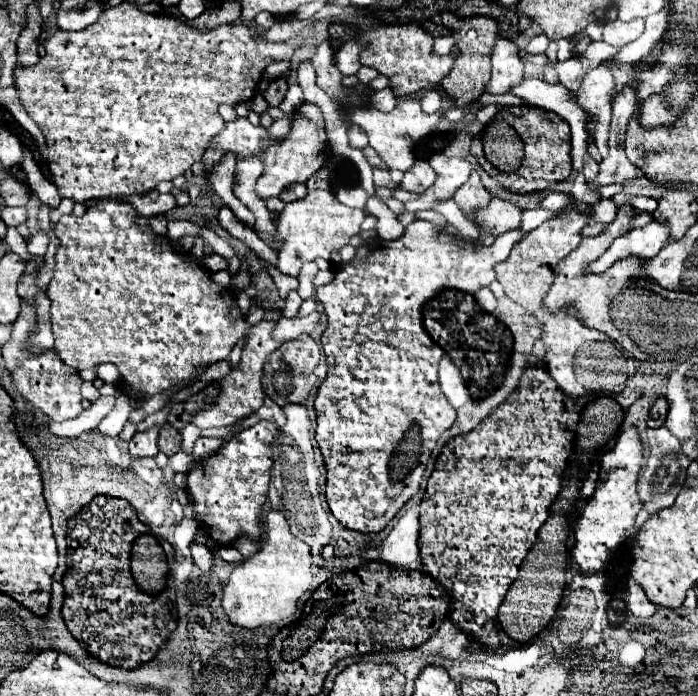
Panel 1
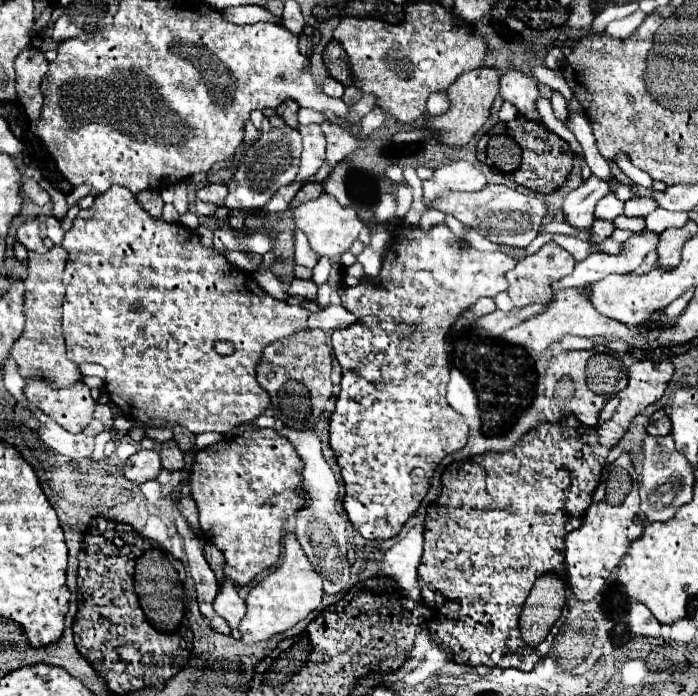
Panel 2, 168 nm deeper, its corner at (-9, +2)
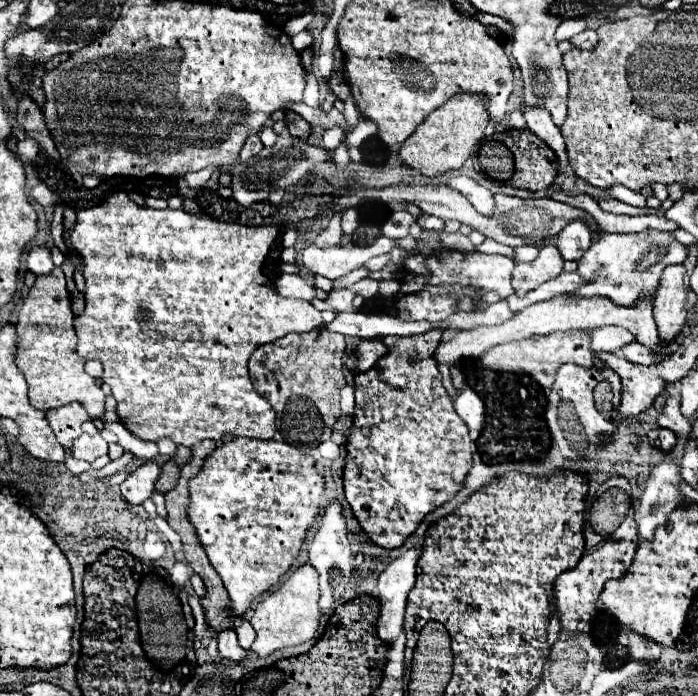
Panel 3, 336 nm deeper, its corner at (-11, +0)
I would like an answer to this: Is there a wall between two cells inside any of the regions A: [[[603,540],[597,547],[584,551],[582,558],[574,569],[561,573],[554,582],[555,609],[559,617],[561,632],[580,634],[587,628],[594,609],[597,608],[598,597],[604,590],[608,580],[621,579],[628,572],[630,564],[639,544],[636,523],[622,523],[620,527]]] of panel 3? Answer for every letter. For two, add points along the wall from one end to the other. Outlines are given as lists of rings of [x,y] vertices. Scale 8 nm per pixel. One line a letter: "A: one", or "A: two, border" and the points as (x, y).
A: one

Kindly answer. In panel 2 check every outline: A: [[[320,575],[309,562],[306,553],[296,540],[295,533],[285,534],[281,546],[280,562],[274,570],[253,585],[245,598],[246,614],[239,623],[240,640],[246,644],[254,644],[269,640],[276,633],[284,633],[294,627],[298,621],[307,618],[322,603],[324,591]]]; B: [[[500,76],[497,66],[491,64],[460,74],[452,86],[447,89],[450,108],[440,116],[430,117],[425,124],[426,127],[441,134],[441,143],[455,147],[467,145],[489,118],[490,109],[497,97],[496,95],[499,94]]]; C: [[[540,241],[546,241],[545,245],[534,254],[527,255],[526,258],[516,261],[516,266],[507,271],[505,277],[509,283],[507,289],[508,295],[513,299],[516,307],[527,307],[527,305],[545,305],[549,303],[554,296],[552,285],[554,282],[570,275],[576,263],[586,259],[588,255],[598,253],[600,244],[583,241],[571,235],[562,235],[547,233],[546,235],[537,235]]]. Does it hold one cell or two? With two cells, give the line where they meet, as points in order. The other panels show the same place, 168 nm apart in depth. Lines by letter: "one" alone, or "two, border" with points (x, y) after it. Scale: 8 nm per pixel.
A: one
B: one
C: two, border (546, 243), (549, 240), (555, 240), (577, 262)

